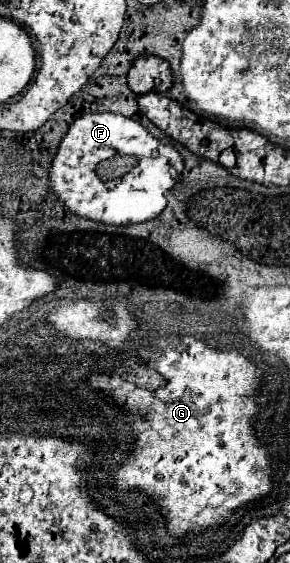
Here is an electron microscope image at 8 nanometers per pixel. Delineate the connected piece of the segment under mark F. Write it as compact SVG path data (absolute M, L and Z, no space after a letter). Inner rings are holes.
M88 113L78 117L62 137L48 171L48 183L50 193L54 193L70 213L108 225L130 225L160 215L166 207L164 193L172 189L180 171L180 153L172 145L152 137L140 123L116 113ZM106 157L112 158L102 161ZM98 176L104 181L114 181L104 183Z

